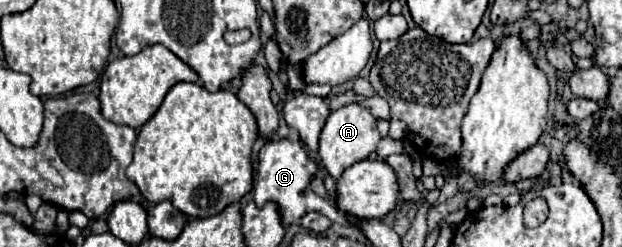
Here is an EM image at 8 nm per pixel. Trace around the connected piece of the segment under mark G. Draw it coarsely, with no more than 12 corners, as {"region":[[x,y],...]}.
{"region":[[267,140],[253,188],[287,228],[307,212],[355,226],[309,190],[319,164],[301,142]]}

